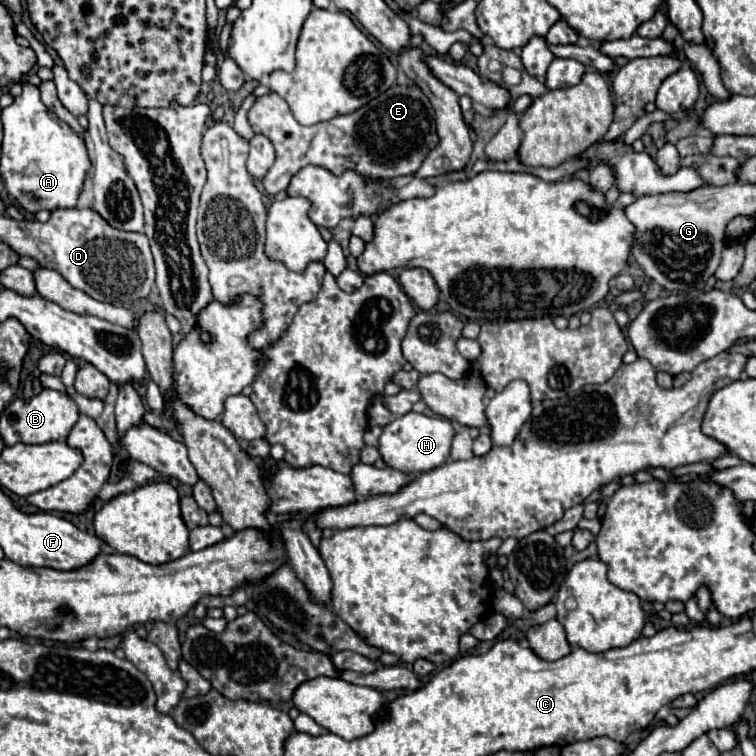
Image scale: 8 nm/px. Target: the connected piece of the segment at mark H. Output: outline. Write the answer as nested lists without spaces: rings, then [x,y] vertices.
[[[409,411],[407,415],[397,417],[387,427],[383,427],[383,435],[379,439],[379,453],[383,461],[393,469],[405,473],[427,473],[447,461],[453,435],[455,431],[451,427],[451,421]]]

